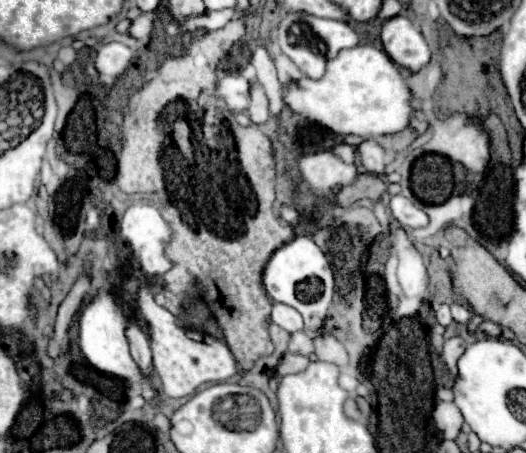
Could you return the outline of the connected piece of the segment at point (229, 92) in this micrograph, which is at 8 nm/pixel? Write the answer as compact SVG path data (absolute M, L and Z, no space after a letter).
M224 74L218 82L216 94L226 100L228 108L234 112L242 112L248 108L248 88L250 80L242 74Z

